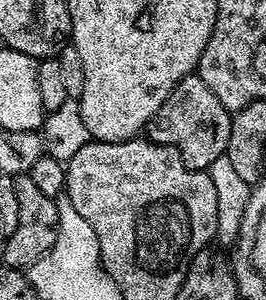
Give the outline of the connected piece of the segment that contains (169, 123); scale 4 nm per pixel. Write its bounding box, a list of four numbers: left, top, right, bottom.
[146,72,232,171]

